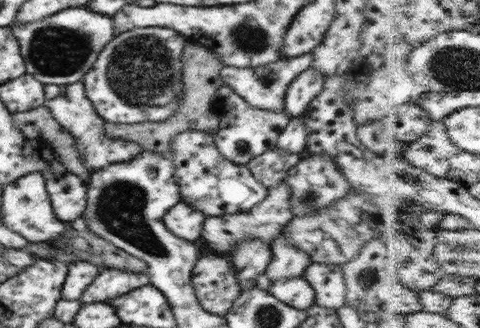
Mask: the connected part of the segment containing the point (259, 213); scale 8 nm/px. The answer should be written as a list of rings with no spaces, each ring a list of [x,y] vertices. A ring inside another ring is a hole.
[[[283,180],[276,187],[269,187],[268,192],[266,198],[247,213],[206,217],[198,241],[201,249],[206,252],[229,256],[231,249],[239,243],[239,240],[261,240],[271,246],[273,239],[284,231],[285,225],[294,216],[293,211],[291,211],[291,189],[289,189],[287,181]]]

